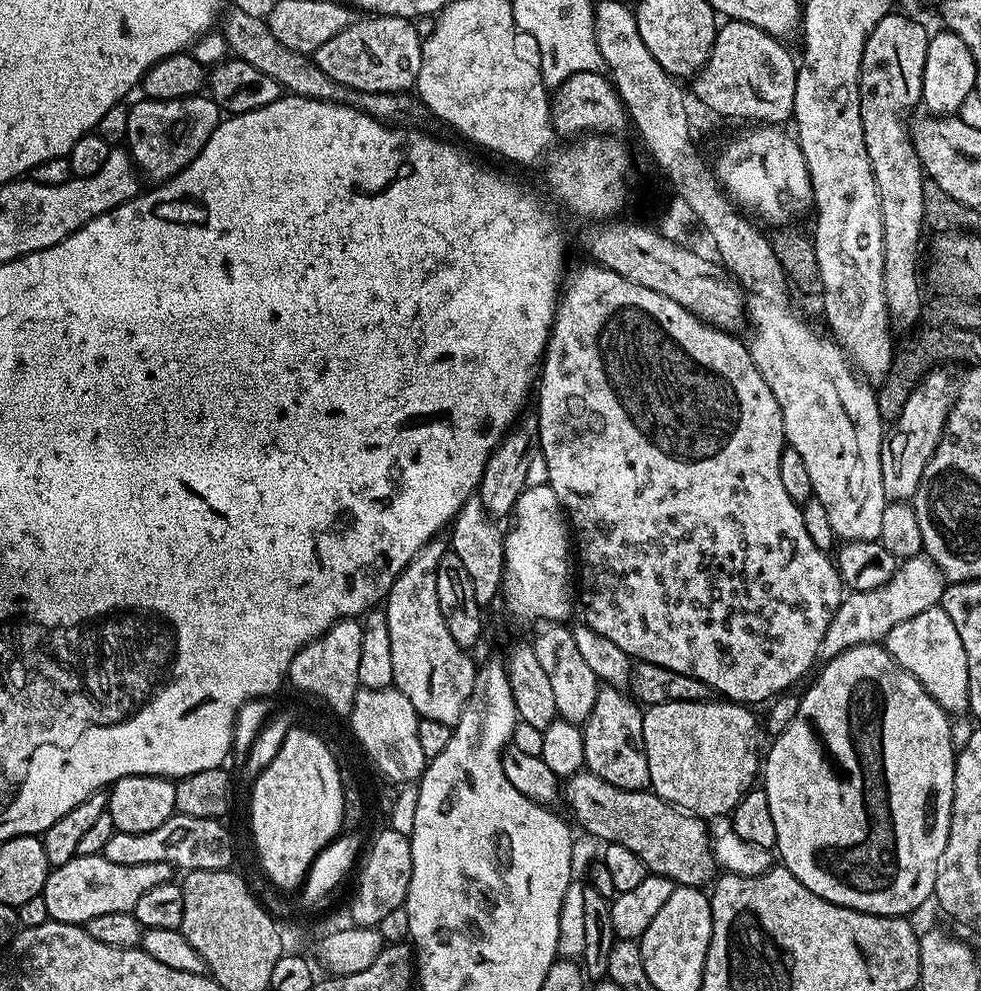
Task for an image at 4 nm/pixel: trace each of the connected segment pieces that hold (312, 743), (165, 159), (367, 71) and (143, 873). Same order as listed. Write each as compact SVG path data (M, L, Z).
M301 726L292 727L289 730L291 735L287 742L282 744L281 750L278 751L277 757L264 770L262 770L260 776L257 776L252 785L252 796L256 801L252 804L252 840L256 843L256 852L260 855L260 864L264 867L263 875L266 877L267 883L275 886L280 890L293 890L299 889L304 881L304 877L311 868L311 864L314 862L314 853L320 848L324 841L331 843L332 832L336 831L338 826L338 819L340 819L340 794L339 783L337 781L336 770L331 764L331 759L328 757L328 752L324 750L324 745L320 744L314 737L314 731L311 727L301 728Z
M197 94L177 100L140 98L136 105L133 103L129 107L128 113L130 126L126 151L137 169L145 177L148 175L152 182L168 182L179 177L176 175L183 168L191 169L202 146L206 146L210 134L214 134L222 119L222 109L208 94Z
M375 14L365 15L363 18L353 19L342 34L334 34L330 42L324 45L314 54L318 67L334 82L338 82L347 88L353 88L359 92L408 92L418 78L418 70L422 66L422 32L416 29L417 25L411 20L401 16L377 16Z
M103 854L76 855L70 862L57 864L49 871L42 895L49 920L84 926L90 918L98 918L98 914L131 912L134 906L138 906L138 898L142 898L146 890L162 886L162 882L172 880L173 876L171 864L118 866L118 862L110 862Z

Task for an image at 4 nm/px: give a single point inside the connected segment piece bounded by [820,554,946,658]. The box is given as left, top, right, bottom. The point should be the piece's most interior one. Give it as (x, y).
(867, 617)

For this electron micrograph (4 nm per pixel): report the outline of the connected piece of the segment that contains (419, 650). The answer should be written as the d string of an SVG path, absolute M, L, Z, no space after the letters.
M437 538L432 540L402 570L402 574L390 586L386 599L382 604L382 611L386 614L386 623L390 625L390 655L394 665L393 685L406 698L410 698L410 703L414 710L425 720L434 722L446 722L455 725L474 690L474 682L478 671L478 664L471 660L469 653L454 642L454 637L450 635L450 629L446 627L446 618L442 618L442 610L438 610L438 562L450 550L447 539Z

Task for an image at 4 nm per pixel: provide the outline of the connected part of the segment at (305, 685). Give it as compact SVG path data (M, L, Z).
M341 618L335 624L326 629L323 634L316 640L311 640L305 648L298 650L298 654L294 654L294 662L290 662L288 667L287 679L292 680L292 684L300 692L309 692L312 696L317 696L326 707L332 712L344 718L351 717L352 707L354 706L354 698L356 693L360 691L360 683L358 682L358 661L362 655L362 630L363 623L356 618Z

